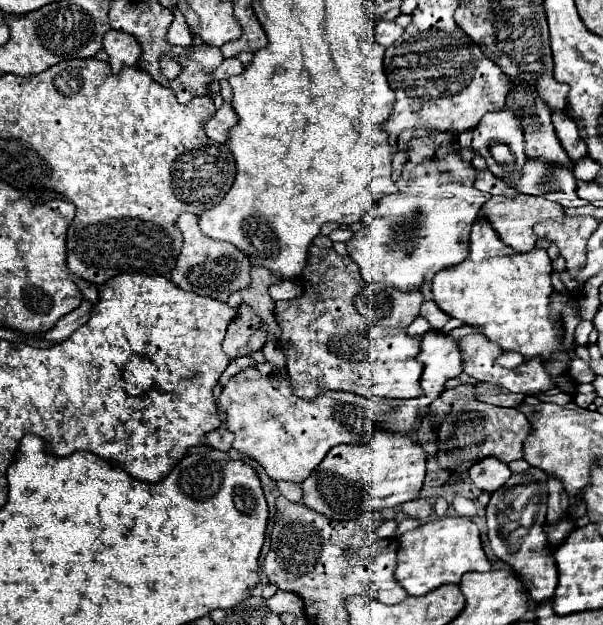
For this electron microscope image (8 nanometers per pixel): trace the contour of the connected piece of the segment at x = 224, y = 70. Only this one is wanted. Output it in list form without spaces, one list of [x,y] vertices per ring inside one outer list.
[[[226,58],[226,60],[222,60],[222,64],[212,72],[212,78],[214,78],[214,80],[224,80],[224,78],[230,78],[230,76],[234,76],[234,74],[242,74],[242,70],[244,70],[244,66],[242,66],[242,62],[240,62],[238,58]]]

